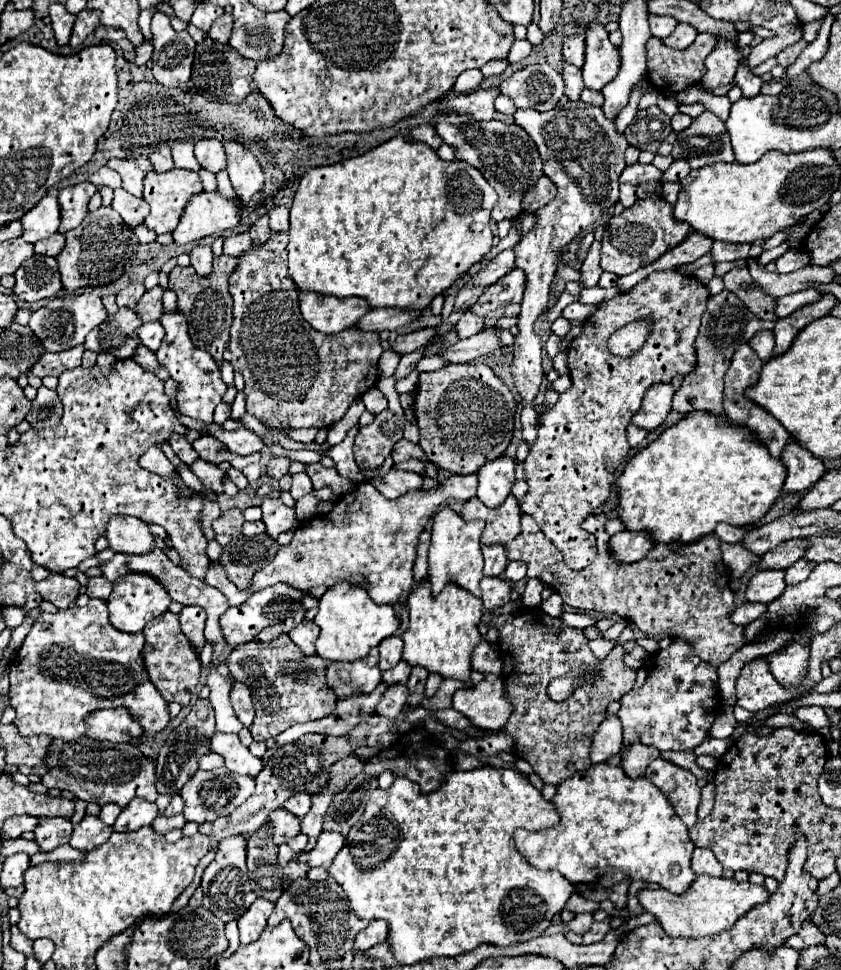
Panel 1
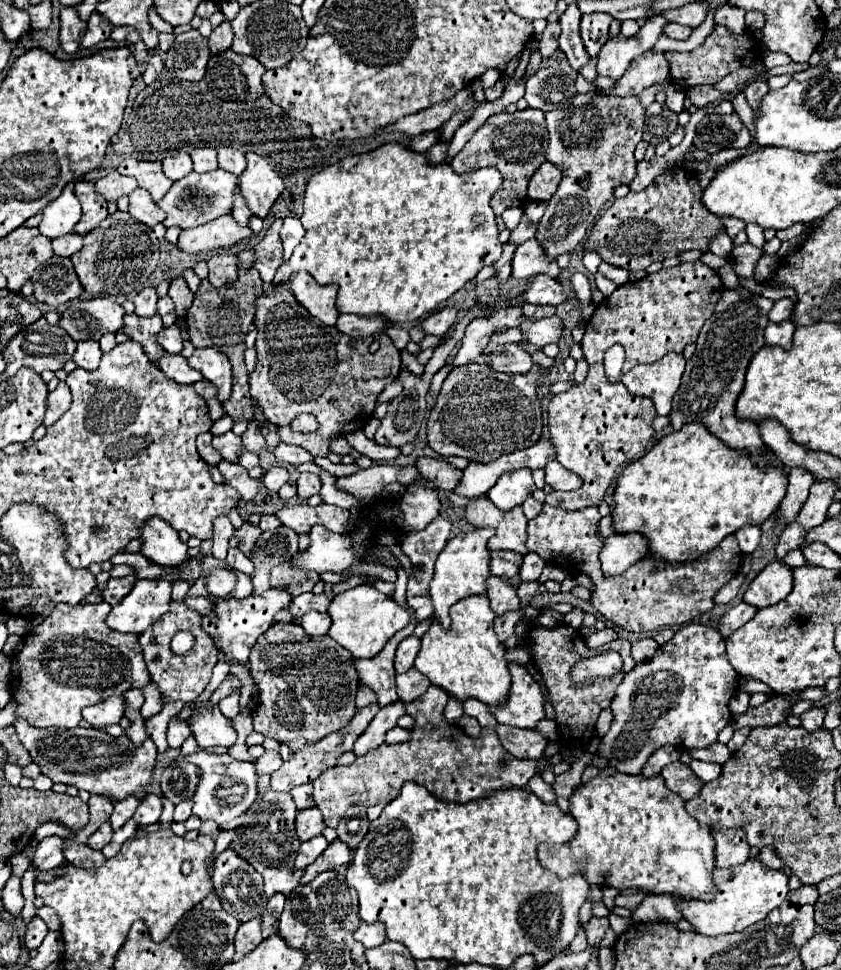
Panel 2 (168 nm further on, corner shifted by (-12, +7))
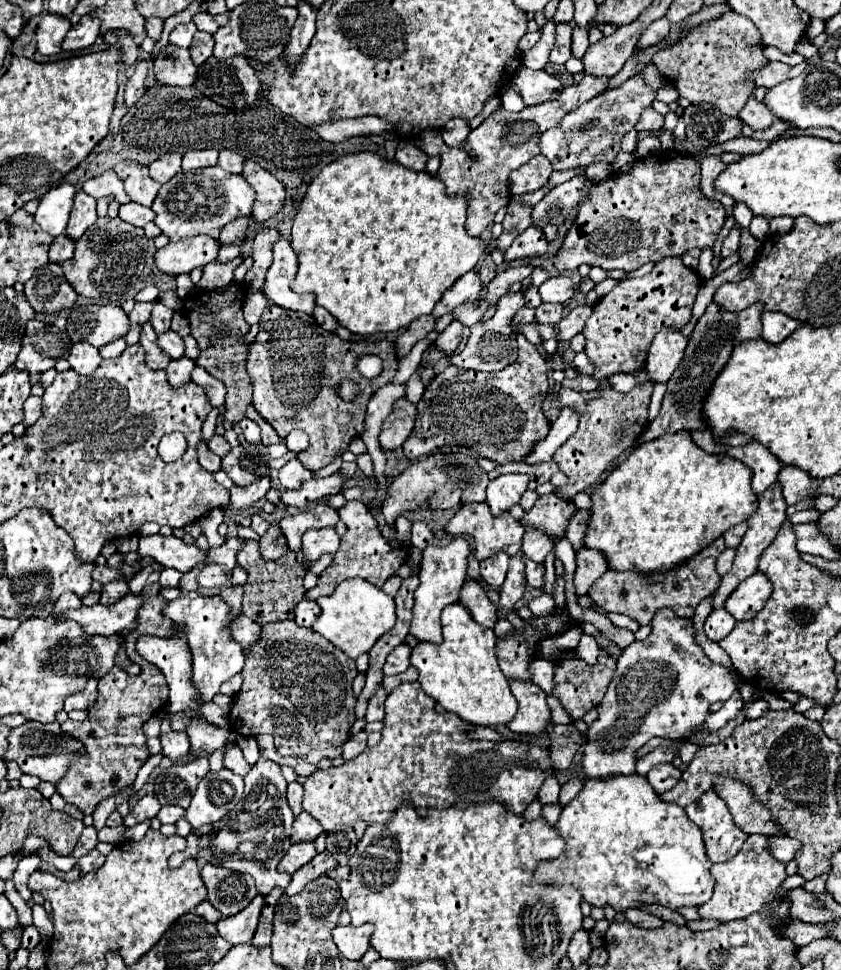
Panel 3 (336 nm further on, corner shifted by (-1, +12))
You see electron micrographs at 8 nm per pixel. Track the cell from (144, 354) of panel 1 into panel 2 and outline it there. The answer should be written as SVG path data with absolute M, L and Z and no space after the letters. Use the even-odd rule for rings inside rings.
M162 353L162 357L160 357L160 369L170 379L174 379L176 383L184 383L184 385L190 385L190 383L196 383L196 381L202 379L202 375L198 371L194 371L192 367L188 367L188 363L186 363L186 359L182 355Z

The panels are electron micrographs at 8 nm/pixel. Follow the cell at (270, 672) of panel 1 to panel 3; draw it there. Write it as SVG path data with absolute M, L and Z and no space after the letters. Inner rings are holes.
M273 622L265 624L259 642L245 656L243 686L233 698L229 712L229 726L241 736L271 734L275 738L275 750L279 756L307 756L319 744L329 744L339 748L347 742L349 730L355 722L355 694L351 684L355 680L357 666L355 660L345 656L329 640L311 628L301 628L295 622Z

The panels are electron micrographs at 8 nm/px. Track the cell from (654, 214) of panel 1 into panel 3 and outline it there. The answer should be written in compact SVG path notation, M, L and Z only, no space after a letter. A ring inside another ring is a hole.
M659 150L633 162L629 172L613 172L607 180L591 186L587 198L579 204L577 218L567 230L553 264L557 270L575 270L581 264L599 266L603 270L633 272L647 262L659 262L667 256L683 256L691 248L711 248L725 224L725 210L721 202L707 200L699 190L699 162L685 152Z

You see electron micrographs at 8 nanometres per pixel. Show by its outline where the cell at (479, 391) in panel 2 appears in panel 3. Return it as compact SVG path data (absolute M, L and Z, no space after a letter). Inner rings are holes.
M517 332L517 344L517 360L501 372L473 372L447 366L431 380L417 404L415 428L403 444L407 460L427 456L443 444L457 444L497 464L521 462L533 450L533 444L547 436L549 420L541 408L549 392L547 362L521 332Z

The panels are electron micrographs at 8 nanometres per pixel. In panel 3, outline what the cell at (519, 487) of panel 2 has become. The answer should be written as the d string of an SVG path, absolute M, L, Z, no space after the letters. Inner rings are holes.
M501 474L491 480L487 486L487 504L493 516L501 516L509 512L511 506L519 504L523 492L527 490L529 476L527 474Z

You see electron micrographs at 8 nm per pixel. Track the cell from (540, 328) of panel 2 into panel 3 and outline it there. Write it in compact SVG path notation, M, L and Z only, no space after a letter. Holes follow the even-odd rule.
M577 306L577 308L573 308L559 324L557 324L557 328L559 328L559 338L561 340L565 340L565 342L569 342L575 334L579 334L579 332L583 332L583 328L585 328L585 322L587 322L587 318L591 316L591 306Z

